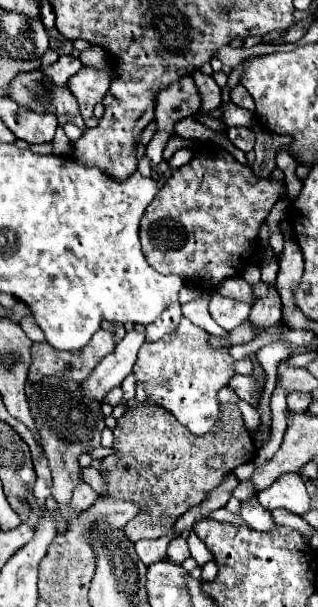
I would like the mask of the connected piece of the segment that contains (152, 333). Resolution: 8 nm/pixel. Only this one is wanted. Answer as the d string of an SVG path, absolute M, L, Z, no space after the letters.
M172 303L170 307L166 307L162 311L162 315L154 323L150 323L146 327L146 341L156 341L156 339L164 337L166 333L174 331L178 327L178 323L180 323L180 317L182 317L180 303Z

